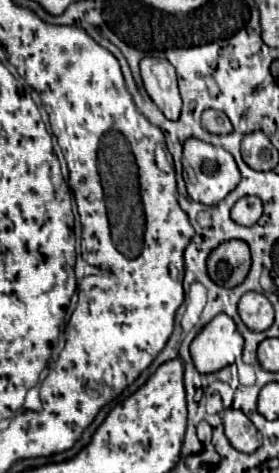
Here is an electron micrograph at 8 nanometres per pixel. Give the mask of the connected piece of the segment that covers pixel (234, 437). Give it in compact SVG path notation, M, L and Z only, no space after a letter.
M228 408L224 414L224 430L230 444L240 452L254 452L260 446L260 434L242 410Z

